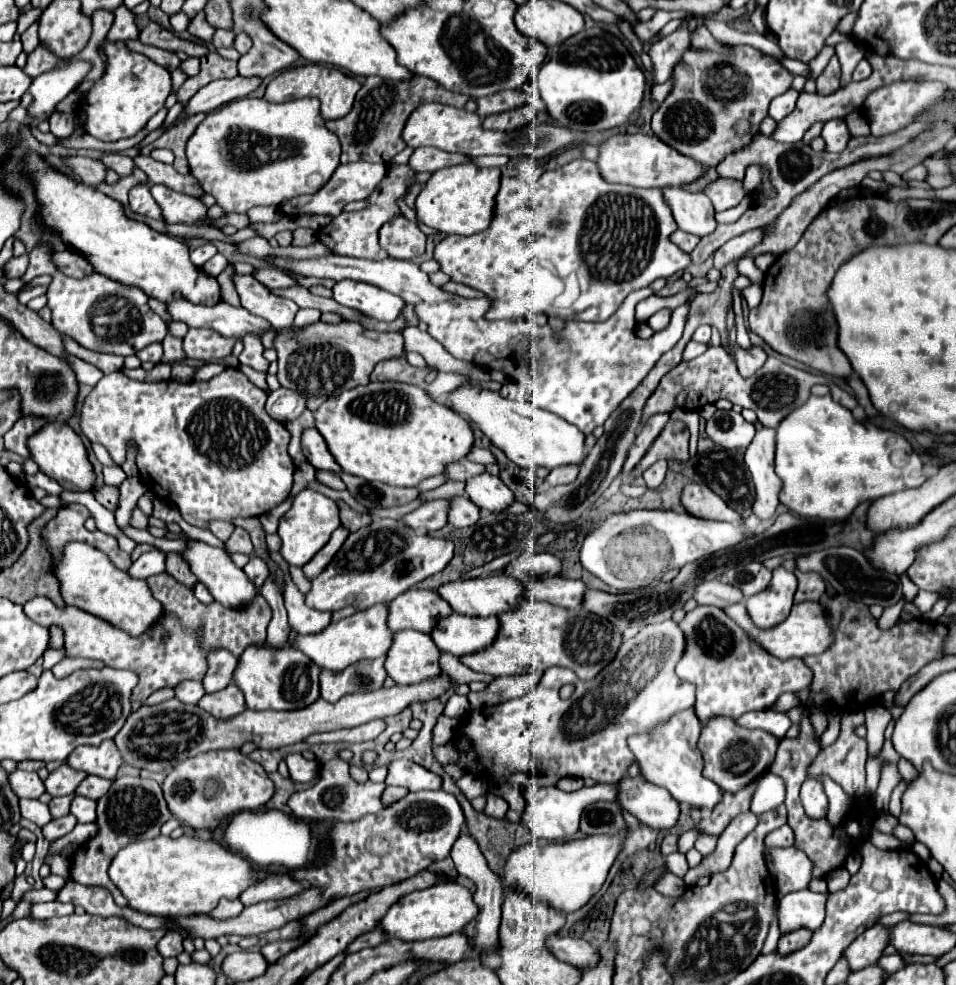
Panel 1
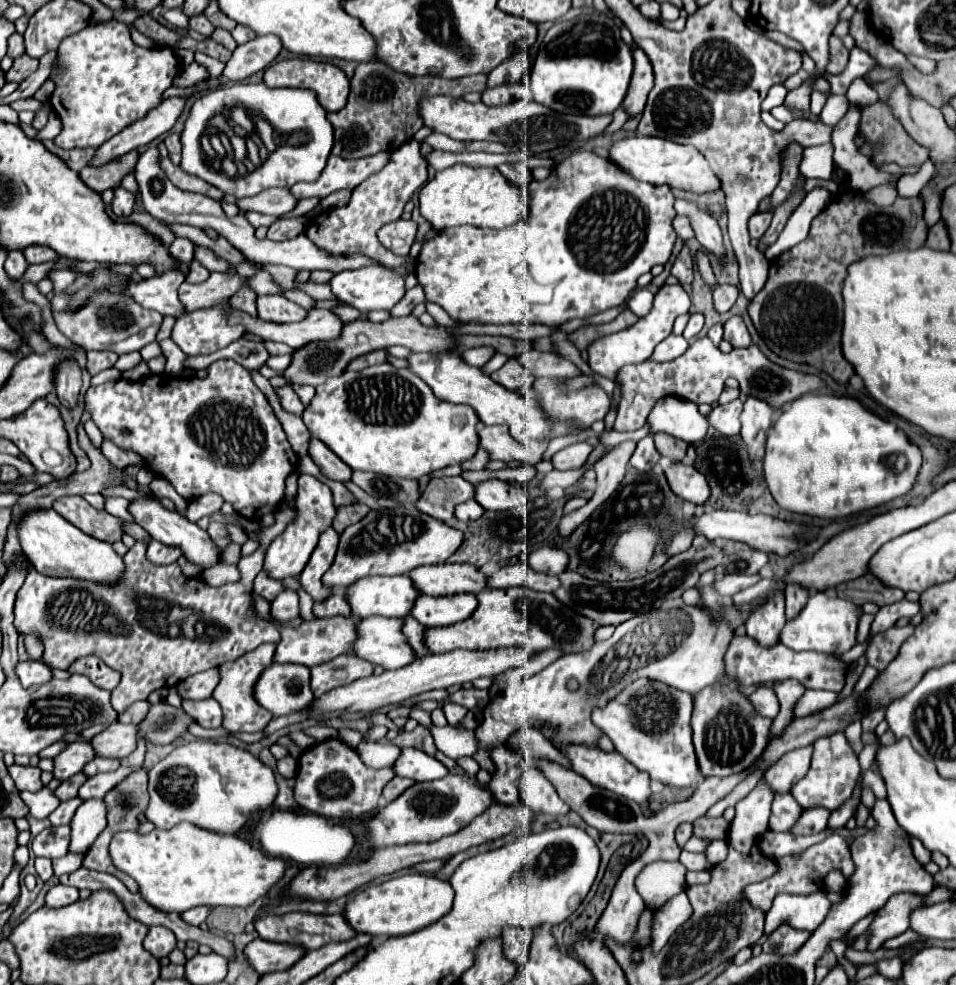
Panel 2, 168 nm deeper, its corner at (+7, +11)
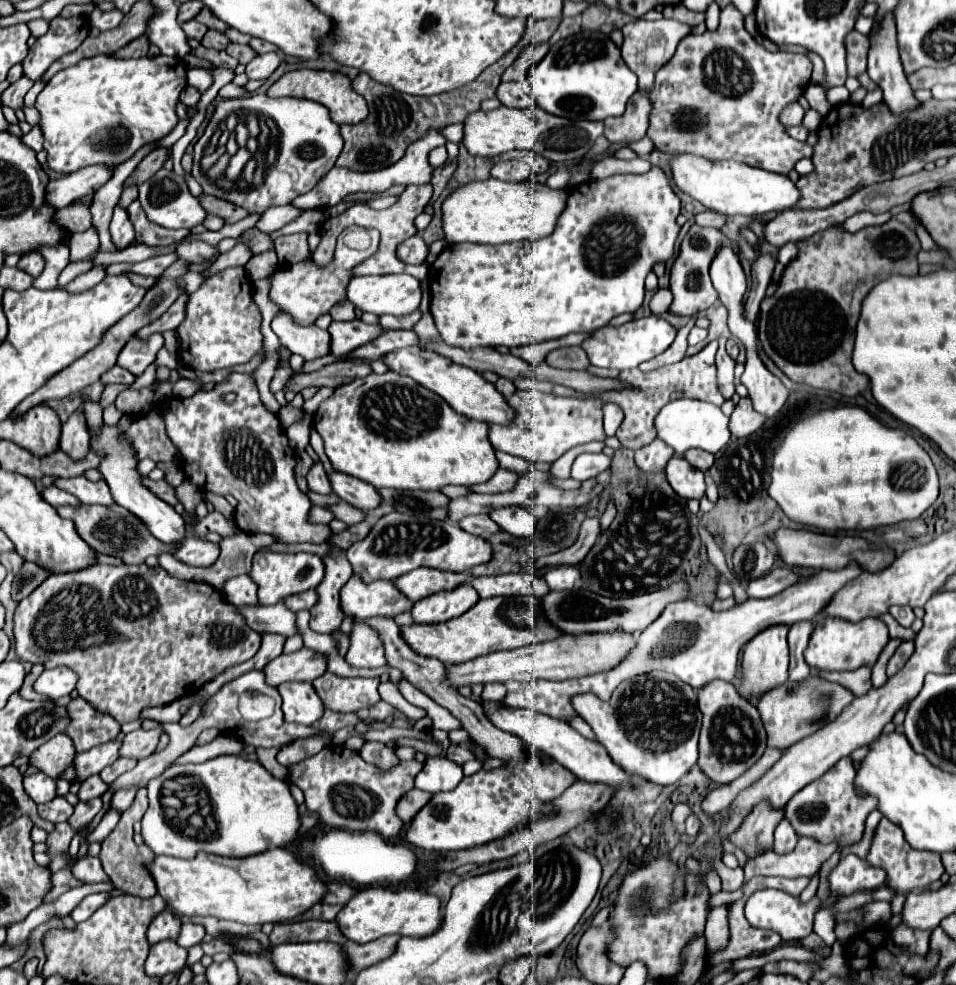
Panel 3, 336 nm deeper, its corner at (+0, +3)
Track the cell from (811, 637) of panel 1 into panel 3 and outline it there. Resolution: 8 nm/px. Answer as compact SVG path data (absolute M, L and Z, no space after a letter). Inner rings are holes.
M822 616L818 618L804 658L810 668L820 670L856 670L860 666L874 666L882 648L890 640L888 628L878 618L864 618L860 622L848 622L842 618Z

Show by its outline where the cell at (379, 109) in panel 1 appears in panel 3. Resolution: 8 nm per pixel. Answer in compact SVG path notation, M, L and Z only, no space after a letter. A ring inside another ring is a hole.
M530 18L526 24L526 34L522 36L522 40L510 52L506 52L496 64L488 66L478 76L478 80L474 80L462 88L456 88L452 92L438 94L438 96L412 96L412 94L396 92L394 88L388 88L388 86L372 80L368 74L358 74L358 78L352 82L352 86L360 96L366 98L370 114L366 120L362 120L358 124L350 124L350 126L340 128L342 138L344 138L344 150L342 150L340 158L336 160L336 166L344 166L344 168L350 168L356 172L388 168L404 156L406 148L412 142L420 140L432 128L444 128L448 124L464 122L464 118L470 112L476 112L480 108L482 100L496 96L496 88L502 82L504 70L518 58L522 48L526 48L530 44L548 42L548 38L554 34L558 24L560 24L560 20L544 20L542 22L542 20Z

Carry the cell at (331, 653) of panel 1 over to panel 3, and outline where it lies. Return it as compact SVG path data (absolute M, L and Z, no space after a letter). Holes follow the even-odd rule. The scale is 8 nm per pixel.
M300 648L292 654L280 654L266 668L266 680L270 686L282 682L314 682L326 672L328 656L310 648Z

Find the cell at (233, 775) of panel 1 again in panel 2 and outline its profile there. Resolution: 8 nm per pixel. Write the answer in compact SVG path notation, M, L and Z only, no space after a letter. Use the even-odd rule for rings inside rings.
M197 740L177 746L151 768L151 800L145 810L145 820L161 830L169 830L179 822L189 822L209 832L237 834L251 824L255 814L273 806L277 792L273 770L251 752L225 742Z

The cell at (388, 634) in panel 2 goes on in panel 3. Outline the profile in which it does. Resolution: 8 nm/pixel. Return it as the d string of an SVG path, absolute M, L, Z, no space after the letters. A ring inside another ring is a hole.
M354 624L350 640L350 650L346 654L348 664L356 668L382 668L388 664L384 644L380 644L380 636L376 636L376 630L368 628L368 624Z

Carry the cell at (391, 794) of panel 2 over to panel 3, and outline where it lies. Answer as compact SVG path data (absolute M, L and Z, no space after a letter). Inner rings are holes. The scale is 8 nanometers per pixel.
M412 788L410 792L406 792L400 802L396 804L396 814L400 816L402 822L410 822L414 818L414 814L432 798L432 794L424 792L424 790L418 790L418 788Z

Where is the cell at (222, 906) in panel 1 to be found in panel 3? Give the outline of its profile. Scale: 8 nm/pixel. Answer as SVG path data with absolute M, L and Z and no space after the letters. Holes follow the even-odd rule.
M186 922L182 924L182 932L180 932L180 938L176 940L182 948L190 948L194 944L200 944L202 938L204 938L206 930L202 924L194 924L194 922Z

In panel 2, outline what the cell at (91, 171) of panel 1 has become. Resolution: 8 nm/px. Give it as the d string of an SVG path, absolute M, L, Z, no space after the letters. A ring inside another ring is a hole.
M133 150L121 160L113 160L113 164L105 164L105 168L83 168L81 170L81 180L85 186L89 186L93 192L103 194L109 188L117 188L121 180L135 170L139 152Z

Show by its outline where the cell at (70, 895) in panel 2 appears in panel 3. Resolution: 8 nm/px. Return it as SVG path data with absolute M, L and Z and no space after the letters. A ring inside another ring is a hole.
M102 892L102 894L90 894L90 896L86 896L72 912L70 912L70 918L74 920L74 922L84 922L86 918L90 918L92 916L92 912L96 910L96 908L100 908L106 900L108 900L110 896L106 894L106 892Z

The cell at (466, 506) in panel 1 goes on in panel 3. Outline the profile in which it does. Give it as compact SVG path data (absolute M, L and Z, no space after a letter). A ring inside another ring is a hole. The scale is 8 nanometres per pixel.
M488 514L468 516L468 518L460 520L460 528L466 530L468 534L474 534L474 536L480 536L480 538L488 538L488 536L492 536L492 534L496 534L500 530L498 524L492 522Z

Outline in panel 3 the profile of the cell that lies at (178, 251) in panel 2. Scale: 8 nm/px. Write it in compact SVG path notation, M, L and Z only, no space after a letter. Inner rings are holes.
M164 254L164 256L154 256L154 258L148 258L144 262L138 262L138 264L110 264L106 268L106 274L120 274L120 272L138 272L138 274L144 274L144 276L154 276L154 278L160 278L168 266L172 266L174 262L178 260L176 254Z

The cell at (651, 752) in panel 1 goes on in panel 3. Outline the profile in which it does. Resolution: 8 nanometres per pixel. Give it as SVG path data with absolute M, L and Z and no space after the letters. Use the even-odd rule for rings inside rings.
M650 672L626 680L614 690L610 702L602 702L596 694L576 694L572 698L572 706L578 716L582 716L592 726L598 742L608 750L610 758L630 774L636 774L654 784L670 786L686 776L698 762L698 734L702 714L698 710L696 690L684 684L674 674Z

